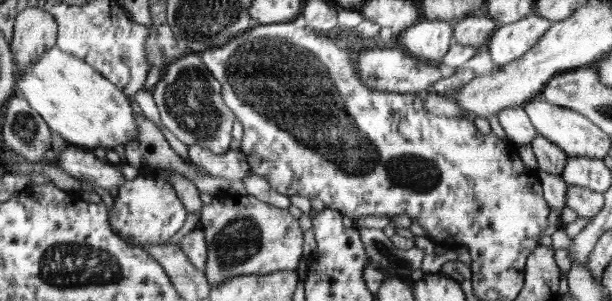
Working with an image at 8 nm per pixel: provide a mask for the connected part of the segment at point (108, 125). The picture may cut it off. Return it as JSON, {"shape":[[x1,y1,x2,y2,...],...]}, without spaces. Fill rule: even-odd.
{"shape":[[57,45,41,54,40,59,22,73,17,94,25,97,31,108,43,117,50,131,63,136,68,144,86,150,99,146,105,150,118,150,139,136,128,95,87,61]]}

